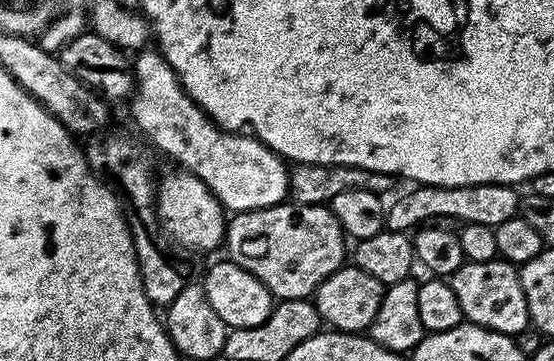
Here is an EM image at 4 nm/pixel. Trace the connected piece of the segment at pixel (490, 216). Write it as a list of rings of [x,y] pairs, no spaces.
[[[424,184],[411,189],[394,205],[391,203],[387,207],[385,231],[409,233],[419,226],[429,225],[430,220],[437,215],[460,218],[464,224],[479,224],[495,229],[500,226],[500,222],[508,222],[508,218],[520,212],[519,189],[508,184],[473,184],[455,188],[437,188]]]

